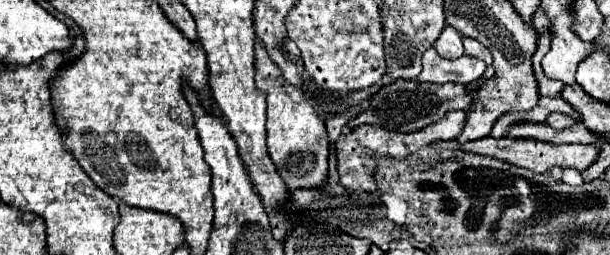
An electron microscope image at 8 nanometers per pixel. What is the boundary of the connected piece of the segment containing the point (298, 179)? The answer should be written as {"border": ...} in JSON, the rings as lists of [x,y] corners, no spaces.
{"border":[[[256,45],[254,55],[256,67],[256,87],[268,93],[266,109],[266,133],[268,133],[268,155],[274,161],[282,181],[290,189],[300,187],[318,187],[326,179],[328,167],[328,133],[318,111],[312,107],[312,101],[300,87],[290,85],[284,79],[282,69],[270,59],[264,47]]]}

